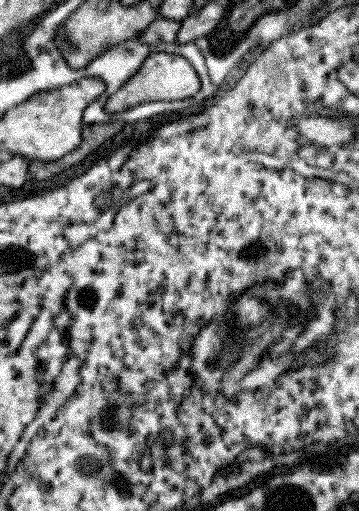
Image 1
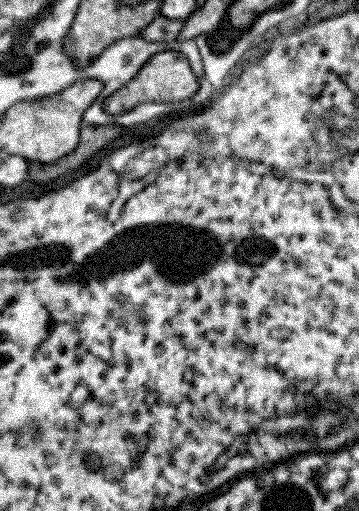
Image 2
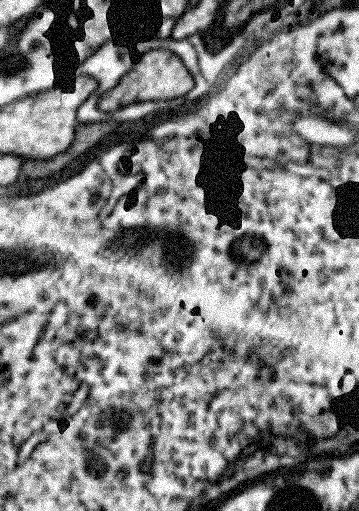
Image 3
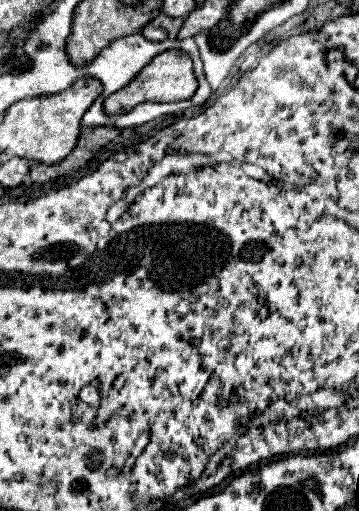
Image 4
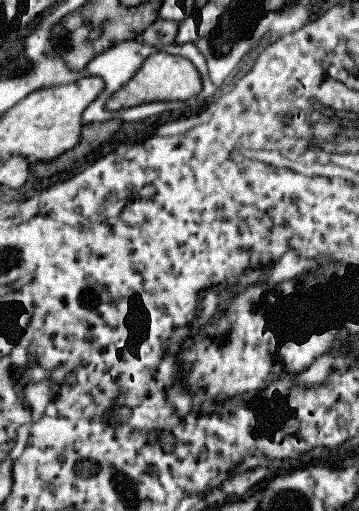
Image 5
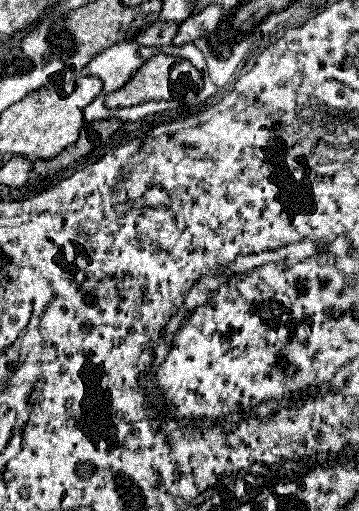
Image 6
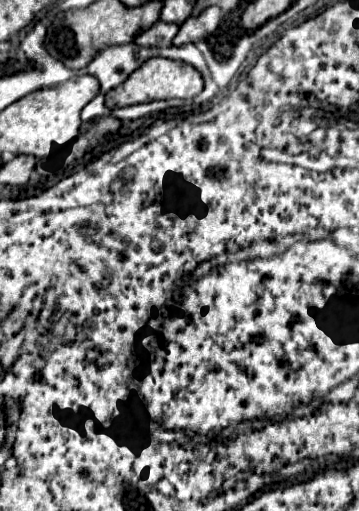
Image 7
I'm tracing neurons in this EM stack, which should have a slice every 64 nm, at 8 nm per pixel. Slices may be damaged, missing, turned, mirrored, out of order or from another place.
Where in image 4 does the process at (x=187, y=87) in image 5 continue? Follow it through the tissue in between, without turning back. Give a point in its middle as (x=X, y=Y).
(x=169, y=78)

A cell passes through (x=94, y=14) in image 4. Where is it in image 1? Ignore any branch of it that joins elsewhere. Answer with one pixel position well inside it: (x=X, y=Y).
(x=102, y=22)

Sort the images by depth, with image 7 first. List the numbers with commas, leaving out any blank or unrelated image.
7, 6, 5, 1, 3, 2, 4

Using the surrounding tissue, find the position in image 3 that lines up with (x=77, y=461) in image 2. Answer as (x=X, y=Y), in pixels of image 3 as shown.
(x=83, y=463)

